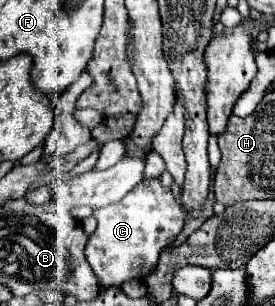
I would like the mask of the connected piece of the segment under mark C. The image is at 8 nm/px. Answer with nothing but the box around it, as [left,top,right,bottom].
[85,180,185,288]

